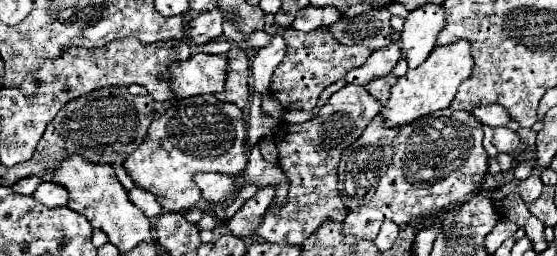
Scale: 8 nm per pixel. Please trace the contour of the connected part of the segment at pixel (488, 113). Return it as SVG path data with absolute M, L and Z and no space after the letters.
M478 105L470 113L482 125L490 125L490 127L510 127L514 131L518 129L518 123L510 119L510 115L506 113L506 109L502 109L502 105Z

